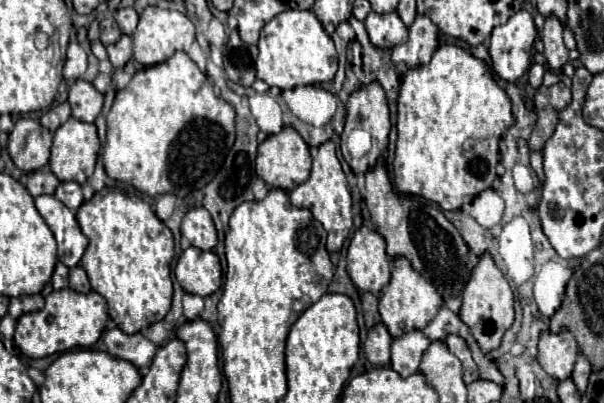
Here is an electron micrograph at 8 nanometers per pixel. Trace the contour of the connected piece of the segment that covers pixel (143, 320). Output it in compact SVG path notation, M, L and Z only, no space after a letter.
M103 189L79 207L77 221L81 231L89 237L81 267L87 271L93 291L107 299L109 317L115 325L123 333L133 335L161 321L172 303L173 282L169 267L175 245L169 227L157 219L149 203L139 197L127 197L121 191Z

